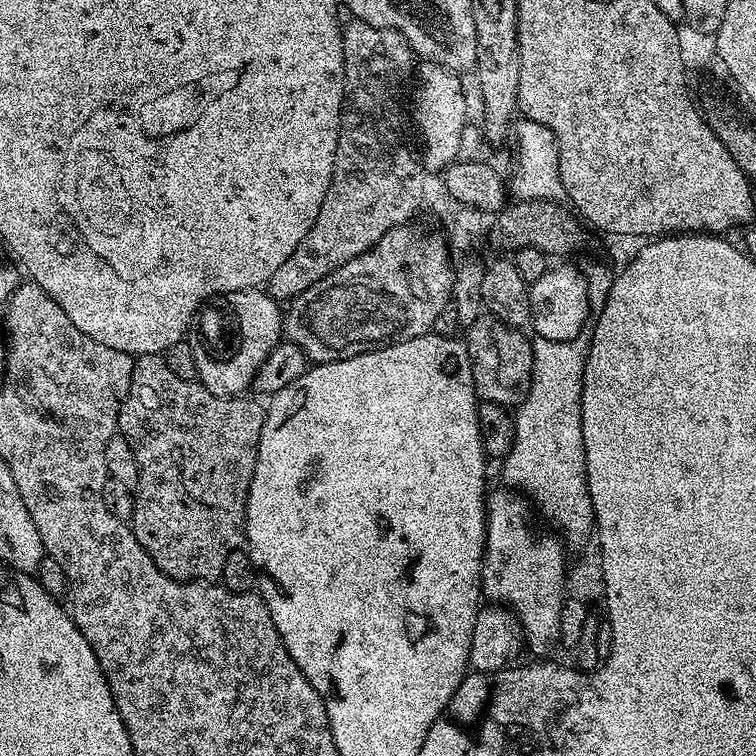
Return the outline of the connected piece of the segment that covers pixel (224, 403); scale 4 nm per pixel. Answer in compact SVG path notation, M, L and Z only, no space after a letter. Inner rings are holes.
M163 355L138 356L135 357L136 365L130 378L130 390L120 407L120 423L118 425L119 435L130 442L130 450L134 450L134 458L138 458L138 474L136 475L136 487L134 499L136 505L132 511L130 527L134 538L154 558L158 570L162 570L170 578L175 580L202 580L205 582L216 582L220 580L222 570L226 566L226 558L230 558L232 552L237 551L245 543L244 523L246 522L246 502L250 494L250 482L254 478L254 466L258 458L258 442L264 425L265 405L259 399L244 400L248 398L233 398L230 396L215 396L206 390L199 379L187 380L178 378L170 366L166 366Z

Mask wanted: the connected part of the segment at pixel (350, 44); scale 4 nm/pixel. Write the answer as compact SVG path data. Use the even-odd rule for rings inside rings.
M353 18L348 24L343 25L344 34L344 106L340 110L340 137L338 138L338 146L336 147L336 157L334 158L334 174L330 182L330 190L326 190L326 198L322 202L322 210L318 210L318 218L314 222L314 226L306 234L306 238L302 238L302 242L298 242L298 250L294 250L294 254L290 254L290 258L286 258L286 262L282 262L282 266L278 266L278 270L274 270L274 274L268 279L266 291L277 302L291 302L296 297L301 296L306 290L310 290L310 286L314 286L314 282L318 282L322 278L326 278L326 274L330 274L338 266L342 266L346 262L350 262L350 258L358 258L358 254L362 254L366 250L370 250L380 241L382 236L389 232L392 228L397 228L400 224L409 223L413 219L412 215L420 208L420 203L424 200L424 175L426 169L422 163L421 157L412 153L412 148L408 145L408 124L410 128L410 116L404 113L404 103L409 103L410 88L404 85L404 80L413 79L414 64L412 68L412 60L414 61L414 53L408 44L406 38L402 38L402 34L398 34L398 30L390 30L389 28L379 28L378 26L370 26L366 22Z

